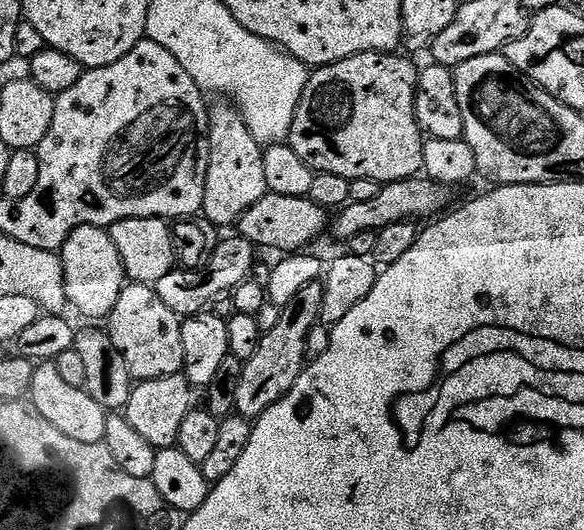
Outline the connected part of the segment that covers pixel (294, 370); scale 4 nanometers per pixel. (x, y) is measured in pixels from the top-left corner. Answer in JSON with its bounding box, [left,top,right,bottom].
[235,281,325,418]

